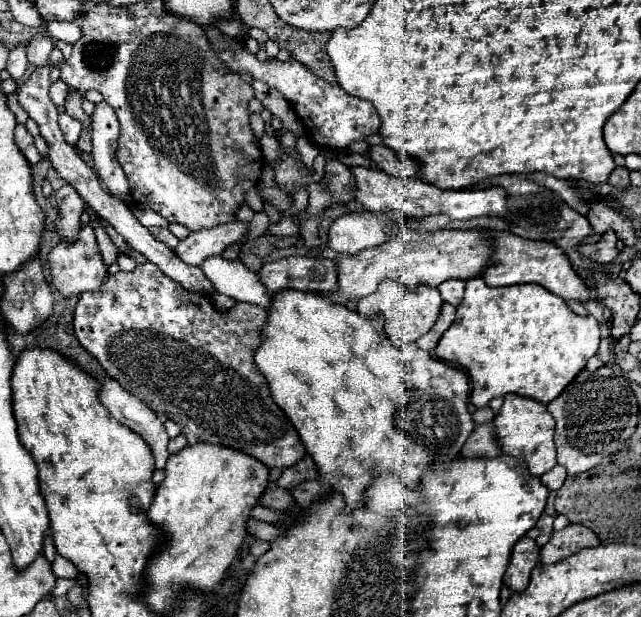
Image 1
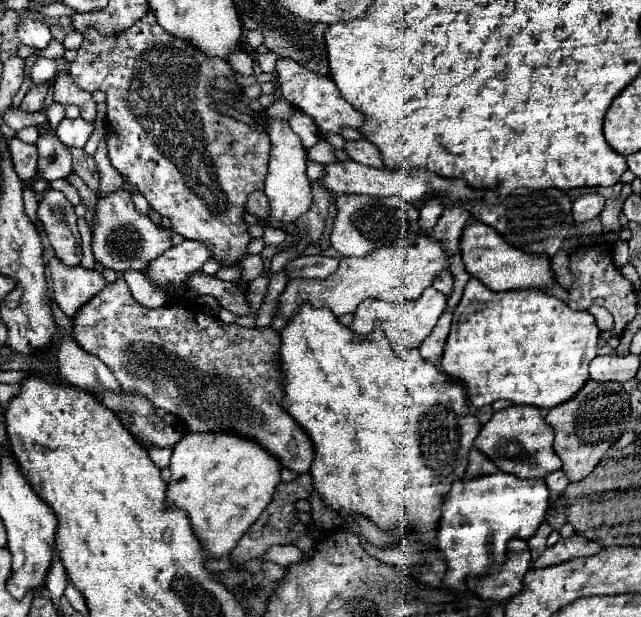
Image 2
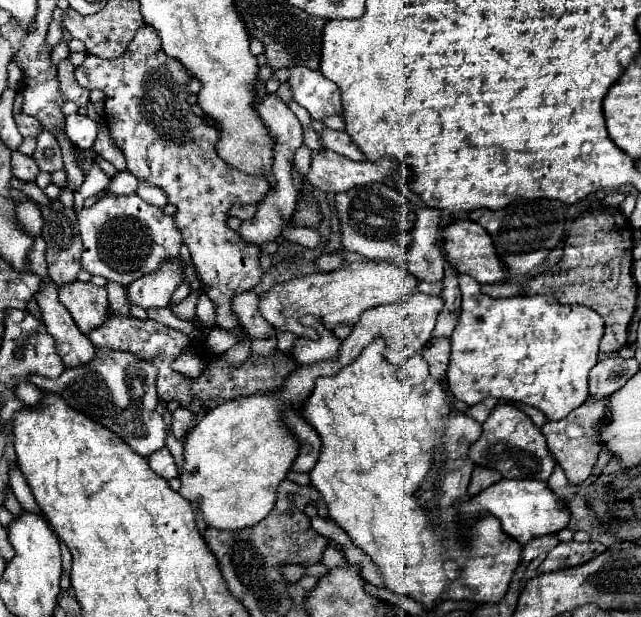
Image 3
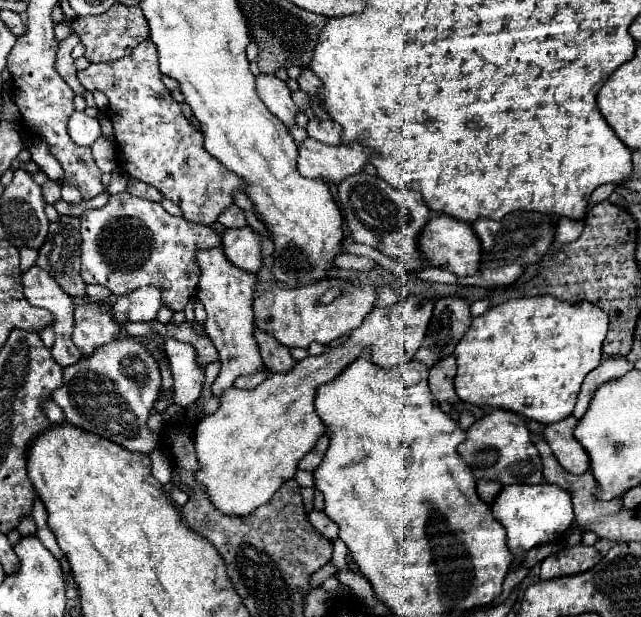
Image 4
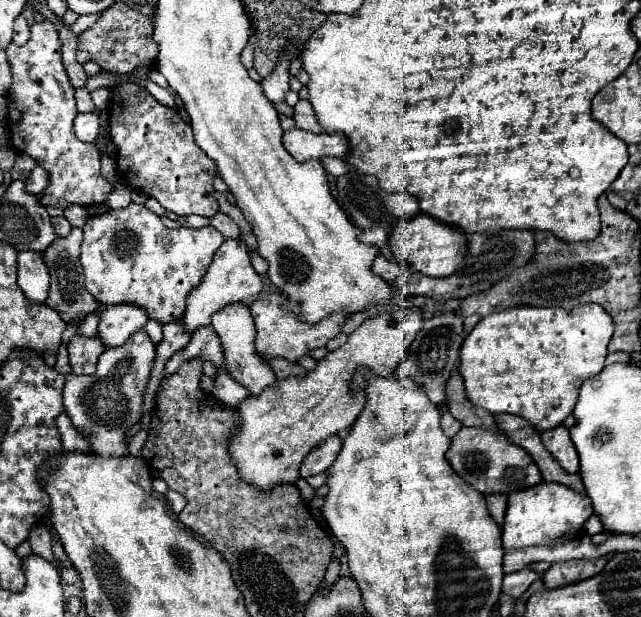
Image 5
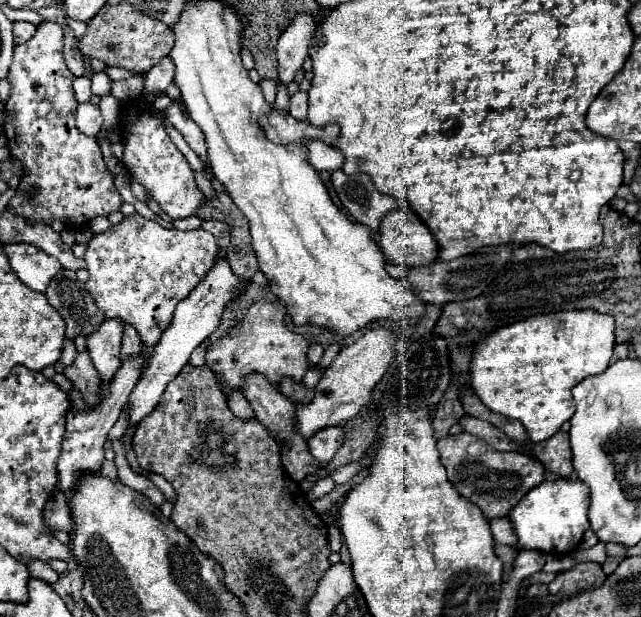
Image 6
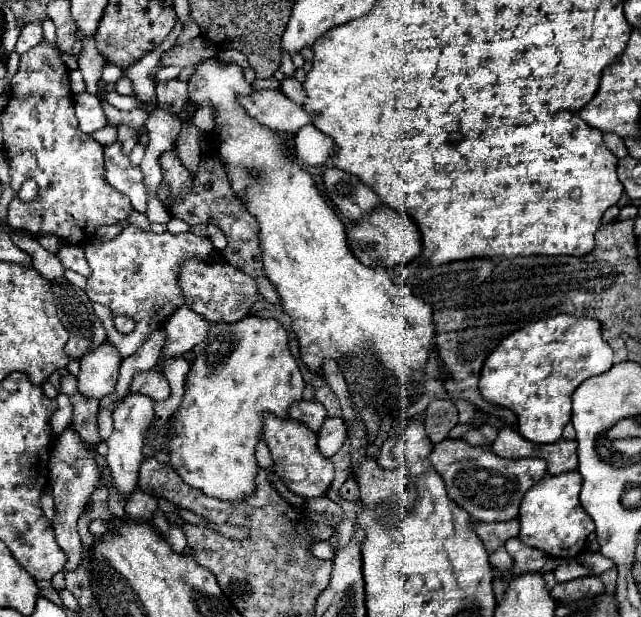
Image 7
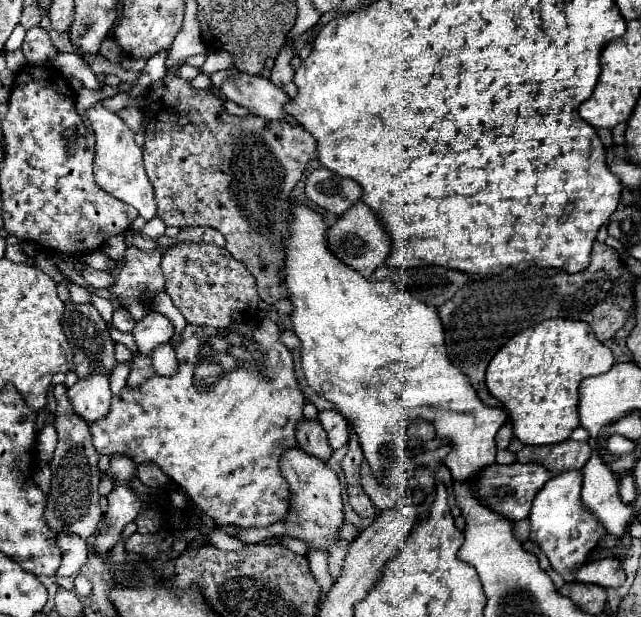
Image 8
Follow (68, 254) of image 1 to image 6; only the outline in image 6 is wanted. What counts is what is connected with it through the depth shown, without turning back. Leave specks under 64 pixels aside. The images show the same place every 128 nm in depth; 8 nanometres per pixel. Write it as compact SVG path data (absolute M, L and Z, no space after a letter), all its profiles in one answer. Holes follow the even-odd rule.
M86 350L78 352L74 362L68 368L64 368L64 372L72 380L74 388L80 390L84 400L90 406L94 406L100 394L100 380L98 380L98 372L94 372L94 364L90 364L90 354Z

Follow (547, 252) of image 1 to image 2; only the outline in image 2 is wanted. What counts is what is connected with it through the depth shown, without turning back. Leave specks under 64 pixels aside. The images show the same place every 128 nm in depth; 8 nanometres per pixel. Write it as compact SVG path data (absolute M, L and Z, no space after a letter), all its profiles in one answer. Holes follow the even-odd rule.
M472 222L464 228L460 240L460 254L466 272L478 278L484 286L488 286L494 292L520 290L520 288L552 288L556 284L550 260L546 260L546 256L530 256L530 252L522 252L520 248L506 244L506 240L502 240L502 236L494 232L494 228L482 222Z

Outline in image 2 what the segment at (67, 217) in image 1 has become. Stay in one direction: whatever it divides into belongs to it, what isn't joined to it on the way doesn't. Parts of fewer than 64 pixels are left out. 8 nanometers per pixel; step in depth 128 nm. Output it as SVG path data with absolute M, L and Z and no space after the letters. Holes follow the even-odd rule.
M50 190L40 200L38 218L44 224L44 230L56 256L68 266L80 264L82 248L78 216L74 214L74 206L68 202L68 198L58 190Z

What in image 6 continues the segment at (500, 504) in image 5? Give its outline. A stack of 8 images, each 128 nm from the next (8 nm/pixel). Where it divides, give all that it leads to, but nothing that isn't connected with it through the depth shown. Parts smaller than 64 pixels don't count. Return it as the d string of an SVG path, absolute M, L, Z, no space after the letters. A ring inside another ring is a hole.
M502 516L502 520L490 520L490 528L492 528L492 536L494 536L494 540L498 544L508 544L508 546L516 544L512 524L510 524L510 520L506 516Z

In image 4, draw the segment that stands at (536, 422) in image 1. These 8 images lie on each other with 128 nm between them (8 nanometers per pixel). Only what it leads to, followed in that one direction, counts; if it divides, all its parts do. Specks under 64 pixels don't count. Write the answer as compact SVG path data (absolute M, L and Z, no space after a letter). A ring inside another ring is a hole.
M502 408L492 410L484 418L476 420L468 428L468 438L458 446L458 454L472 468L474 476L486 480L498 480L504 486L508 484L538 484L544 482L542 476L542 458L538 456L536 444L532 442L526 420L516 412L506 412Z

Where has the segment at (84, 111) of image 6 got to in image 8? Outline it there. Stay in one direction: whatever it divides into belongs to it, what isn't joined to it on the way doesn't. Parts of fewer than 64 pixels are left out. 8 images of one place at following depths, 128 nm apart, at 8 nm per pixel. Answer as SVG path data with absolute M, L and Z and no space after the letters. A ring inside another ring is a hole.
M100 102L86 112L94 136L96 136L96 160L94 160L94 176L102 190L116 196L118 200L134 206L144 220L156 216L156 202L154 202L154 188L144 172L142 164L142 148L134 142L132 130L120 120L118 114L106 110Z

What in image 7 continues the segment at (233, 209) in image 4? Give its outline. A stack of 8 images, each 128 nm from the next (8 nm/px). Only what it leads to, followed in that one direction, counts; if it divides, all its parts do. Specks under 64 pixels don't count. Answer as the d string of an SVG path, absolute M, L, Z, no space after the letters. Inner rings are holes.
M198 224L198 226L192 226L190 232L200 234L200 236L208 236L212 240L212 244L214 244L216 250L224 250L224 246L226 246L224 232L218 226L214 226L214 224Z

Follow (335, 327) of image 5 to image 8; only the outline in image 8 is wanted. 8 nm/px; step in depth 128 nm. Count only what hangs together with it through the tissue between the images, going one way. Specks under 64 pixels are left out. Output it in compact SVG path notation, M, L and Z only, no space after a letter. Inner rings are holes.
M264 318L256 328L250 326L250 324L244 324L244 322L234 322L230 324L228 328L212 328L212 326L196 326L196 324L188 324L184 334L182 334L182 342L180 346L176 348L176 356L178 356L178 362L180 362L180 368L174 376L160 376L156 374L154 378L150 378L148 382L144 382L140 388L132 390L132 388L124 388L120 396L114 396L112 398L112 406L110 406L110 412L108 416L104 416L102 420L98 420L98 424L90 424L90 432L92 432L92 442L94 442L94 448L100 452L100 454L106 454L106 456L112 456L114 452L118 454L126 454L130 456L136 464L142 464L142 462L154 462L158 464L166 476L176 482L178 486L182 486L188 496L220 526L238 526L238 528L250 528L250 526L268 526L268 524L274 524L278 520L282 520L288 512L288 498L290 498L290 490L278 470L278 460L280 460L280 454L292 446L296 446L296 436L294 436L294 430L296 430L296 424L298 420L302 418L302 408L306 404L306 398L298 386L298 380L296 380L296 374L294 374L294 362L292 362L292 354L290 350L280 342L280 328L276 322Z

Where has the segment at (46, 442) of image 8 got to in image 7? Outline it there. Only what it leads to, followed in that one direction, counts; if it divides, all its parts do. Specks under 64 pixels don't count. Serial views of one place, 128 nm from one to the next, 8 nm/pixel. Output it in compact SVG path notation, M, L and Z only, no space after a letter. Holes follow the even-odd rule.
M58 392L56 402L58 402L58 410L56 410L54 416L52 416L52 430L54 430L54 436L58 438L58 434L60 434L60 432L70 424L70 420L72 420L72 408L70 408L70 398L68 398L64 392Z

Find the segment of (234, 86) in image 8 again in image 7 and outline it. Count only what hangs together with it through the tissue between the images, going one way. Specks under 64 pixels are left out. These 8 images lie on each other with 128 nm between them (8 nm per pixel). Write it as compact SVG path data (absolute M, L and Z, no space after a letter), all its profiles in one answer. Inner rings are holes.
M254 90L254 96L240 96L238 102L248 116L280 134L294 136L302 126L312 124L312 116L306 116L304 108L288 100L280 90Z

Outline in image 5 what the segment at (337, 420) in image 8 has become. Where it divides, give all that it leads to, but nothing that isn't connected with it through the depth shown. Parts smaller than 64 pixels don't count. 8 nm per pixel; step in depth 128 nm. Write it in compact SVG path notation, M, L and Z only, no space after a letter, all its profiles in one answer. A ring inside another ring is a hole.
M338 434L328 436L322 444L318 444L300 464L300 476L308 478L320 472L326 472L328 466L336 460L338 452L342 448L342 438Z

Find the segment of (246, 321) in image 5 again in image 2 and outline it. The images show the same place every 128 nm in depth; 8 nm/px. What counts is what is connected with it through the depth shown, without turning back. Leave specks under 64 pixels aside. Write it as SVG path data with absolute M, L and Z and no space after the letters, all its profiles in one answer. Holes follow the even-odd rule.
M150 10L128 30L104 34L90 26L82 34L84 42L78 50L78 58L70 64L70 78L82 90L104 90L108 96L108 156L112 166L160 216L170 218L174 232L188 240L204 242L212 248L214 258L222 260L222 266L242 260L246 256L246 244L250 242L248 226L242 216L248 196L264 188L270 140L264 132L212 106L212 92L218 90L214 80L232 80L236 76L232 66L222 58L206 56L188 40L170 36L154 20L154 12Z

